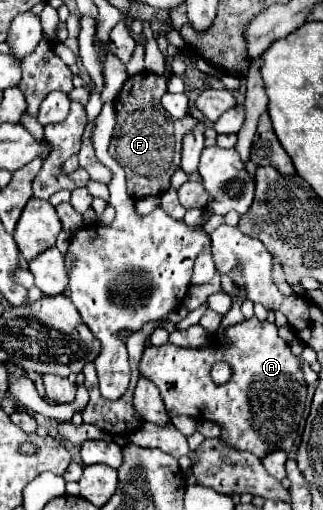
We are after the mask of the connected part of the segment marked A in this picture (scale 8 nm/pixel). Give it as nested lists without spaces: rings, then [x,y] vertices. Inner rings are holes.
[[[256,317],[226,329],[226,341],[212,341],[204,349],[186,349],[172,343],[146,347],[140,361],[140,375],[154,381],[160,389],[166,413],[170,417],[188,415],[198,421],[214,421],[222,427],[220,437],[244,451],[264,457],[268,451],[290,451],[296,439],[298,423],[304,413],[306,381],[300,359],[292,355],[288,343],[278,335],[276,323]],[[216,361],[230,363],[234,375],[228,383],[216,385],[210,379],[210,367]]]

